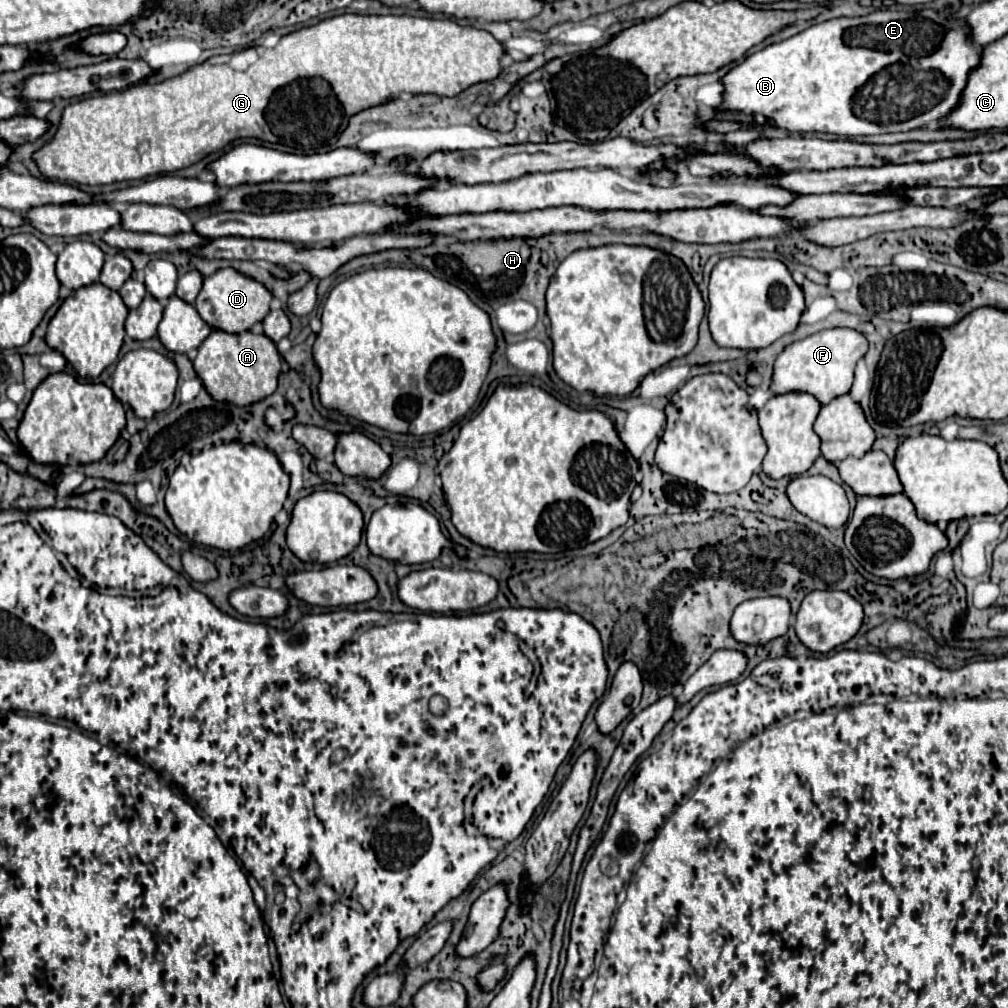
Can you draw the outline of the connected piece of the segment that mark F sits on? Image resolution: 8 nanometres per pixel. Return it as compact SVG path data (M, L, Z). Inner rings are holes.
M831 328L797 340L777 356L773 370L773 392L785 394L789 390L811 392L821 404L849 392L853 384L855 364L867 352L867 338L853 328Z

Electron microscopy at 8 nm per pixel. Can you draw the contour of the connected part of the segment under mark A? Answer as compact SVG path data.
M213 330L209 338L201 342L193 364L205 390L213 398L221 402L233 402L237 406L247 406L273 394L277 390L277 378L281 372L281 356L275 342L269 336L253 334L251 330L239 334Z

